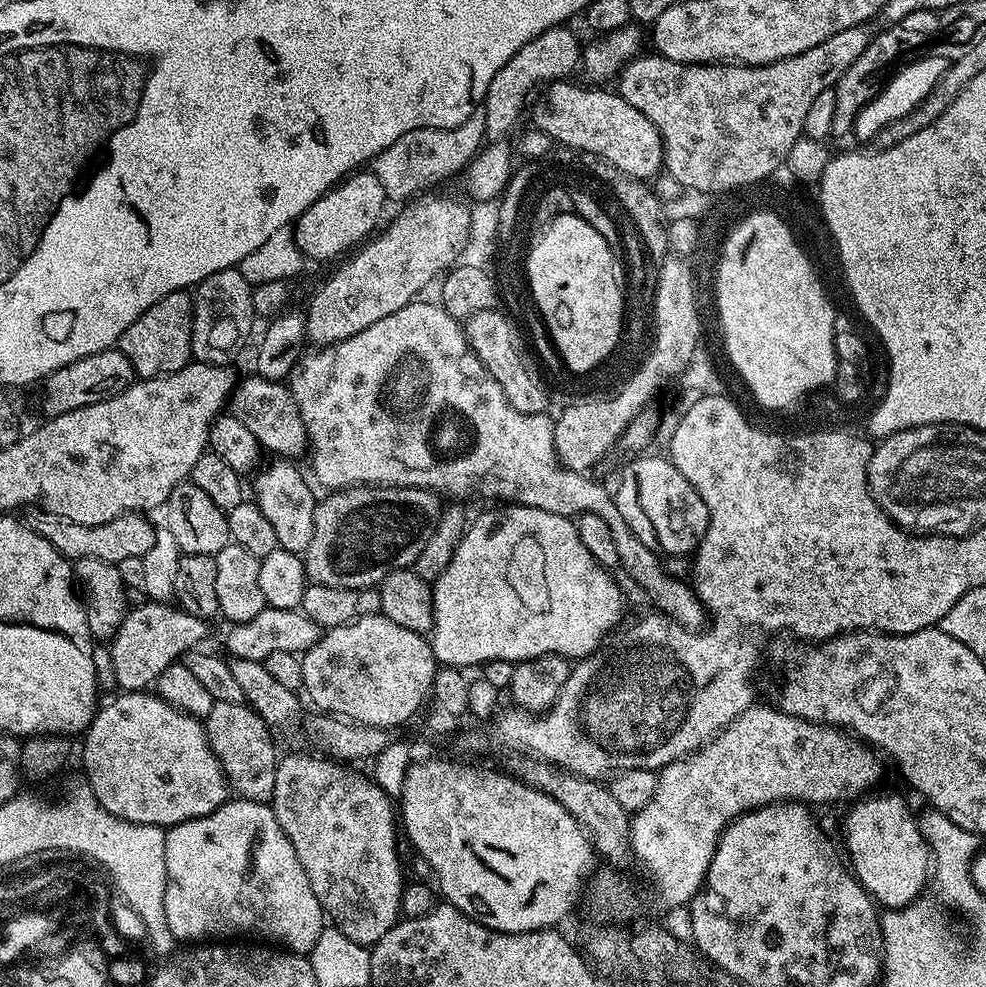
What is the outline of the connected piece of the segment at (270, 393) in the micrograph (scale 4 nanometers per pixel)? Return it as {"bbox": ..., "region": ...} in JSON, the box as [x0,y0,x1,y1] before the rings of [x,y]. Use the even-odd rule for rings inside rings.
{"bbox":[230,374,308,458],"region":[[[249,374],[245,380],[243,377],[232,390],[230,415],[244,423],[265,453],[273,452],[271,455],[276,458],[297,458],[303,452],[305,455],[308,448],[306,426],[287,383],[263,380],[255,374]]]}

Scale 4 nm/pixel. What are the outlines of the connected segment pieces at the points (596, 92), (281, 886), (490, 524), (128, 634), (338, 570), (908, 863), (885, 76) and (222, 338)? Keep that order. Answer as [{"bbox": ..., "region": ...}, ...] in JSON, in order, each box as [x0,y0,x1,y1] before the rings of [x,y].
[{"bbox":[530,80,664,181],"region":[[[557,80],[539,93],[540,101],[538,96],[530,108],[534,127],[545,132],[557,145],[578,146],[612,163],[618,172],[625,172],[636,180],[651,181],[651,176],[661,171],[664,163],[664,143],[654,122],[650,122],[642,110],[634,110],[630,102],[620,97],[619,91],[603,92],[600,86],[583,88],[572,83]]]},{"bbox":[164,798,326,954],"region":[[[239,798],[229,799],[218,810],[206,814],[202,818],[187,820],[181,824],[171,825],[165,831],[164,845],[166,846],[166,926],[170,926],[173,941],[184,942],[228,942],[231,936],[249,936],[249,941],[263,942],[280,950],[297,954],[311,953],[312,947],[326,930],[326,913],[323,906],[314,898],[314,890],[310,887],[310,878],[306,878],[306,870],[302,870],[302,862],[298,862],[298,854],[286,838],[282,826],[278,826],[278,818],[268,804],[259,804],[253,800]]]},{"bbox":[430,503,625,670],"region":[[[509,503],[507,506],[496,506],[493,512],[484,512],[473,519],[464,529],[464,536],[458,542],[458,550],[454,550],[454,558],[442,570],[442,574],[432,584],[432,601],[434,602],[434,622],[430,633],[432,652],[441,665],[449,668],[469,670],[475,666],[483,666],[491,660],[510,660],[519,662],[535,656],[554,654],[569,658],[583,658],[590,655],[592,649],[600,647],[605,636],[613,631],[625,619],[624,596],[618,585],[612,581],[613,573],[605,570],[601,564],[594,562],[590,550],[582,546],[578,538],[575,523],[569,517],[550,514],[546,510],[527,508],[525,504]]]},{"bbox":[108,601,208,691],"region":[[[147,601],[129,609],[108,646],[114,678],[120,689],[143,691],[153,685],[169,665],[177,663],[185,653],[202,644],[208,627],[207,621],[163,601]]]},{"bbox":[304,486,442,588],"region":[[[357,486],[332,490],[317,499],[314,510],[314,535],[304,553],[304,569],[309,581],[322,586],[339,588],[371,588],[379,585],[394,570],[412,568],[418,554],[426,550],[426,542],[434,534],[442,511],[441,497],[425,488],[395,486]]]},{"bbox":[844,794,930,910],"region":[[[868,794],[857,799],[853,807],[844,816],[844,844],[848,847],[847,859],[850,861],[851,871],[860,885],[868,891],[877,905],[888,910],[907,908],[909,904],[921,899],[920,892],[930,880],[930,853],[928,844],[920,832],[917,817],[908,809],[908,804],[900,796],[876,796]]]},{"bbox":[832,22,938,136],"region":[[[920,22],[916,29],[908,28],[912,26],[888,26],[885,32],[880,32],[869,39],[866,50],[842,74],[842,78],[835,86],[836,89],[836,109],[834,110],[834,126],[832,136],[844,136],[853,131],[855,118],[860,111],[879,95],[880,90],[891,79],[893,73],[899,71],[906,62],[917,60],[922,56],[924,47],[933,41],[938,42],[938,34],[930,35],[924,22]]]},{"bbox":[192,267,252,365],"region":[[[239,267],[218,270],[196,285],[192,297],[192,355],[202,364],[231,365],[252,332],[252,291]]]}]

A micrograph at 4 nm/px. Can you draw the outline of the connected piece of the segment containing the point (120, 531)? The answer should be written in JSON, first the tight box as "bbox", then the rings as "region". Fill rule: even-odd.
{"bbox":[35,512,156,566],"region":[[[123,512],[118,518],[110,522],[102,522],[98,526],[82,526],[50,515],[45,515],[40,519],[44,520],[35,521],[36,531],[45,536],[62,555],[67,556],[72,562],[89,556],[90,558],[102,558],[118,566],[122,558],[142,558],[146,550],[150,550],[156,537],[154,524],[148,521],[147,515],[139,512]]]}

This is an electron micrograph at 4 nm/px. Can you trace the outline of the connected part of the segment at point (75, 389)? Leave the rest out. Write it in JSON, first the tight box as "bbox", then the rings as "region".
{"bbox":[40,346,137,417],"region":[[[113,346],[98,354],[90,354],[86,358],[78,358],[78,362],[67,364],[43,381],[44,397],[40,400],[40,408],[45,417],[61,416],[70,410],[78,410],[83,404],[102,402],[106,398],[116,396],[126,390],[137,379],[130,358],[122,354],[119,347]]]}

